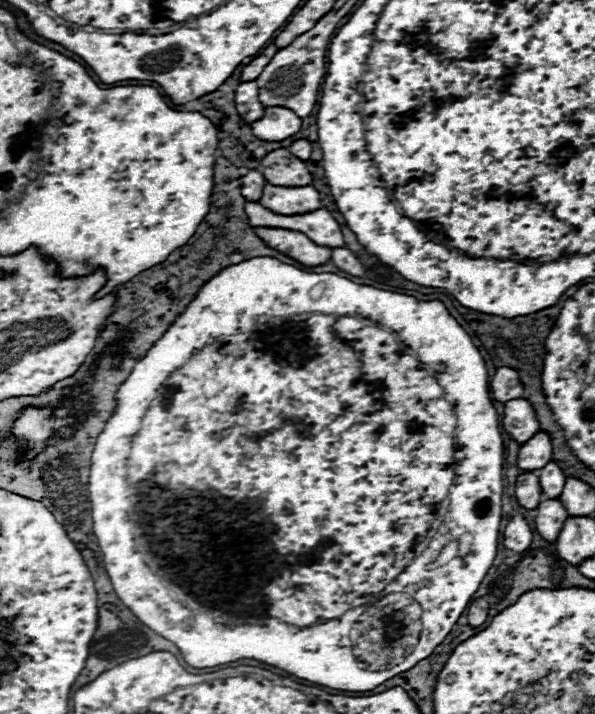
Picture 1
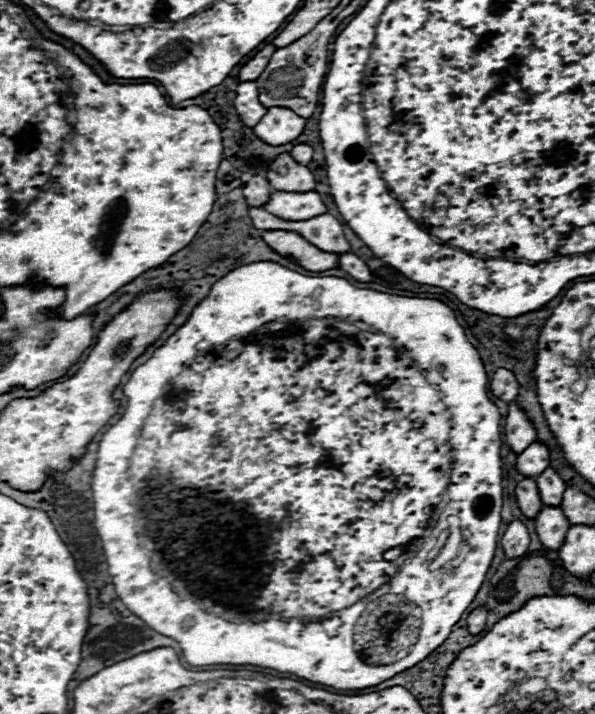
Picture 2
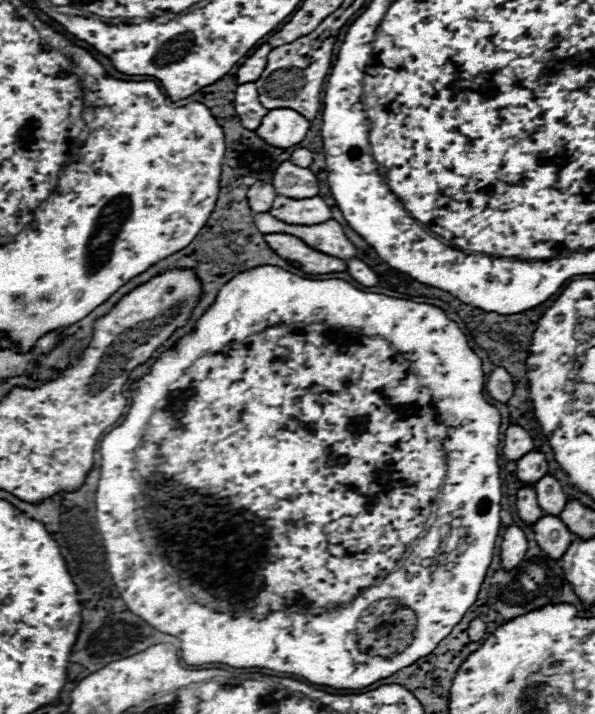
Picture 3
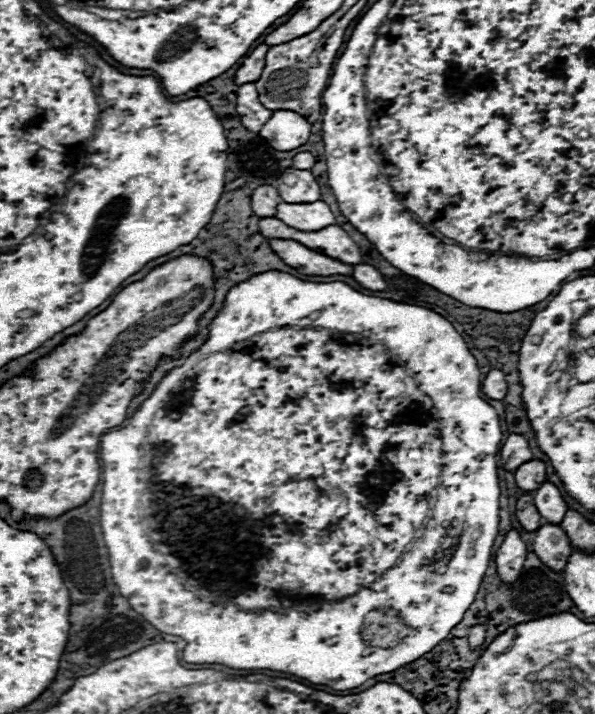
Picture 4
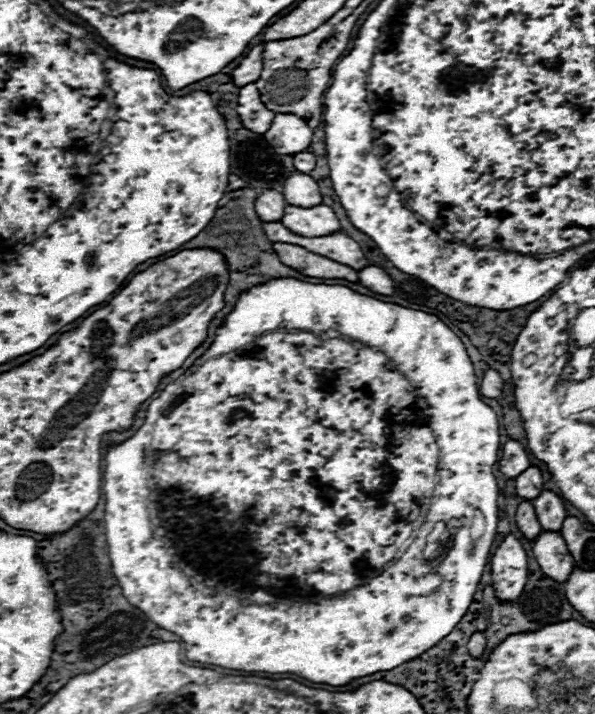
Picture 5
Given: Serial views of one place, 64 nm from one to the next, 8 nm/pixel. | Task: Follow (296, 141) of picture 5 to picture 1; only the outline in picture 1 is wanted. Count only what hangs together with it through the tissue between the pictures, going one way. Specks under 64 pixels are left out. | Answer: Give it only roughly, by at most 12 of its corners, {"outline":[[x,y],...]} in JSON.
{"outline":[[268,106],[252,124],[266,142],[296,134],[302,120],[292,110]]}

